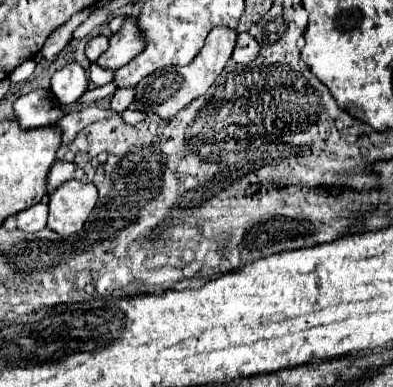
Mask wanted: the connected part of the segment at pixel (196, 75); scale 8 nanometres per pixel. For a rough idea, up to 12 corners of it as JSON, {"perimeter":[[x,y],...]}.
{"perimeter":[[213,28],[187,66],[163,68],[135,88],[131,110],[171,118],[203,96],[235,48]]}

